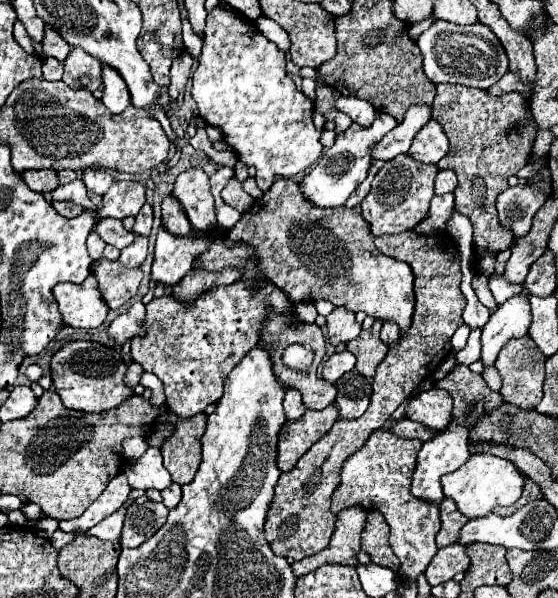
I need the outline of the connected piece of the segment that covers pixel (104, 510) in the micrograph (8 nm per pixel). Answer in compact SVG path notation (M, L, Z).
M118 475L114 477L108 487L104 489L104 493L76 519L64 520L59 522L59 528L65 532L88 531L90 527L98 525L102 519L106 519L108 515L112 515L114 511L120 509L120 505L128 499L132 487L126 481L126 475Z

